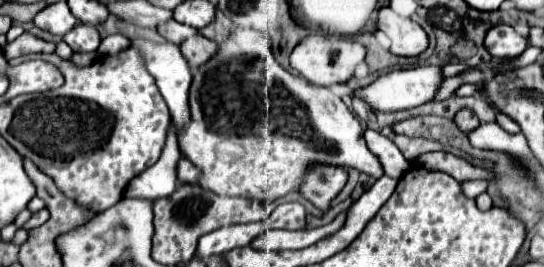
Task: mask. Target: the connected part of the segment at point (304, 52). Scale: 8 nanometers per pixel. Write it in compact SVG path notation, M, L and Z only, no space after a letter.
M307 36L301 40L293 54L291 54L291 66L297 70L303 78L317 86L331 86L331 84L341 84L347 82L353 76L353 70L359 62L365 58L365 48L363 44L351 40L351 38L337 38L337 36Z

